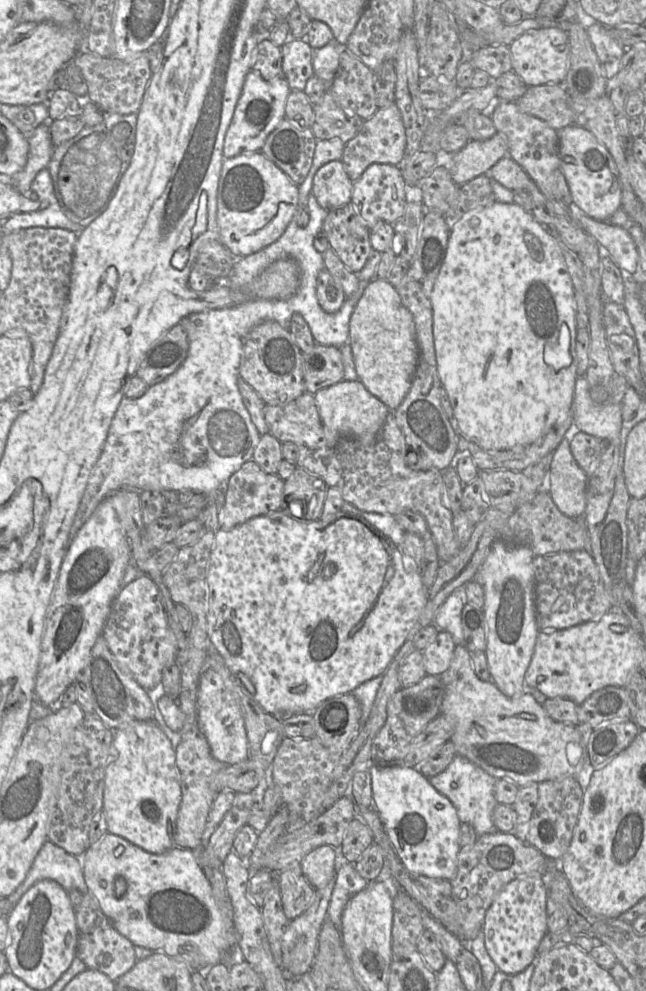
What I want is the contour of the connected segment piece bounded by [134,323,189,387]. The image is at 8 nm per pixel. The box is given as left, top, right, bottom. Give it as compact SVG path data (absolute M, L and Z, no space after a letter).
M178 323L151 344L134 375L148 387L157 384L179 368L186 359L188 350L187 333Z

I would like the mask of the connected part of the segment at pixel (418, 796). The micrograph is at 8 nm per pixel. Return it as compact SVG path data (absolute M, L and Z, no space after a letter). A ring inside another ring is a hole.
M374 764L370 775L373 808L404 867L425 877L452 880L457 874L461 821L451 801L411 765Z

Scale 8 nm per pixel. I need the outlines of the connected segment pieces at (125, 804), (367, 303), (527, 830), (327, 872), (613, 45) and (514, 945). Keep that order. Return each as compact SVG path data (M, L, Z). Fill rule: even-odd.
M132 721L114 731L112 756L105 770L102 814L107 831L152 854L162 854L174 847L177 816L182 799L180 774L171 741L154 721Z
M374 278L367 284L350 318L348 344L358 380L390 411L396 410L411 387L419 351L412 314L387 280Z
M573 777L530 783L519 788L511 805L517 813L513 834L538 849L547 859L560 861L567 852L578 822L584 789Z
M322 845L300 861L303 875L315 890L325 888L337 872L337 851L329 845Z
M597 21L587 27L587 32L603 74L608 80L612 79L619 72L626 48L610 35L608 27Z
M539 873L518 877L506 884L486 912L482 932L486 950L498 970L514 975L537 957L547 927L547 880Z

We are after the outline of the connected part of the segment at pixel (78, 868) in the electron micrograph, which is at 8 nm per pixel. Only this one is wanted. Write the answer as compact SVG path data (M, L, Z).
M46 841L35 857L25 880L7 899L15 906L29 888L44 879L57 882L67 892L77 890L81 894L88 893L81 857L75 857L54 843Z

